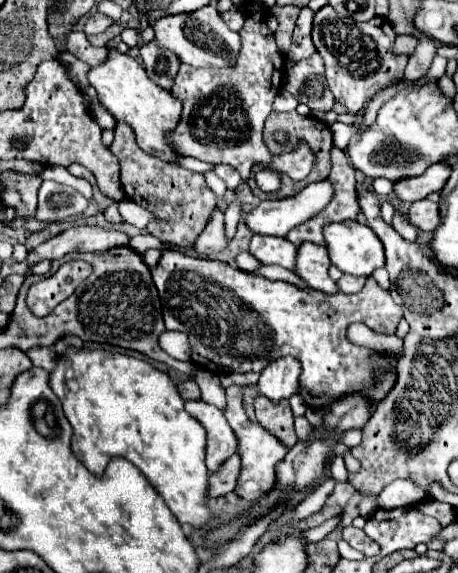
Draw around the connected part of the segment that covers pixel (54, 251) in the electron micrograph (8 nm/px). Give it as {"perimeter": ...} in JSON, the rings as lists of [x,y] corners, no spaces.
{"perimeter":[[[71,226],[59,236],[33,248],[27,256],[27,266],[35,266],[41,260],[59,260],[69,252],[103,252],[115,246],[127,246],[129,236],[123,230],[105,230],[89,226]]]}

